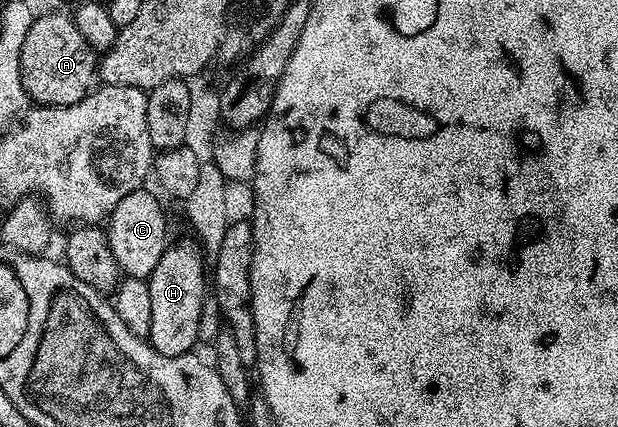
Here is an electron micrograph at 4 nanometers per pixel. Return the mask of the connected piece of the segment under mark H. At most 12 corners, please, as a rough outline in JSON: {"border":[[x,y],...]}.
{"border":[[172,243],[148,276],[157,354],[186,356],[209,292],[204,252]]}

